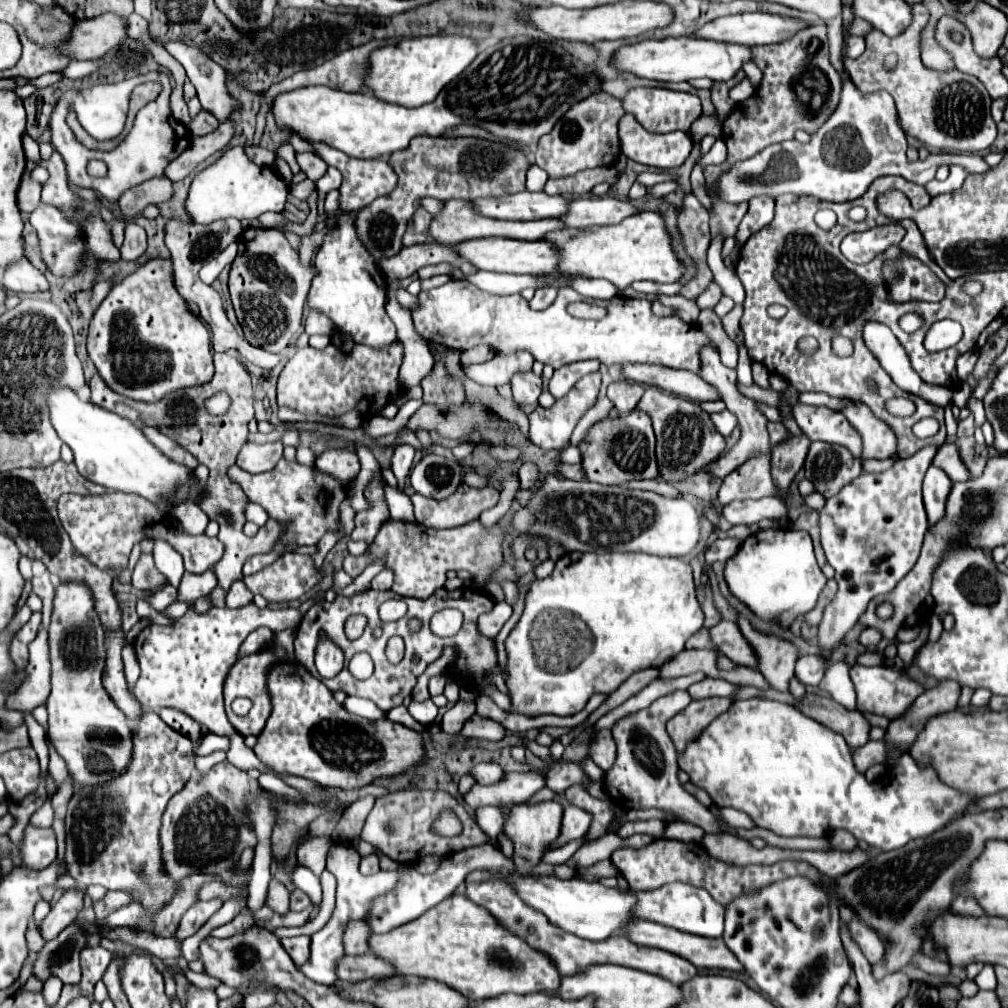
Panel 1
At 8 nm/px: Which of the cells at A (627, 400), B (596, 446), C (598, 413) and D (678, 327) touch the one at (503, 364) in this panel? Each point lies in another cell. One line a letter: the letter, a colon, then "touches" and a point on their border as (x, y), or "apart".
A: apart
B: apart
C: apart
D: touches (516, 351)

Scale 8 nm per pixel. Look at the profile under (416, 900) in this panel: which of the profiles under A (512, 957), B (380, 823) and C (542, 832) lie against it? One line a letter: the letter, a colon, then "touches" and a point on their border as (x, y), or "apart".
A: touches (414, 918)
B: touches (475, 846)
C: touches (514, 863)

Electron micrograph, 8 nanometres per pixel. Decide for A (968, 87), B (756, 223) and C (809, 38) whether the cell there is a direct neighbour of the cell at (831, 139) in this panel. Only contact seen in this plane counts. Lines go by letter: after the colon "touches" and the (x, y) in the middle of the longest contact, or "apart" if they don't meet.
A: touches (889, 94)
B: touches (761, 195)
C: touches (753, 155)

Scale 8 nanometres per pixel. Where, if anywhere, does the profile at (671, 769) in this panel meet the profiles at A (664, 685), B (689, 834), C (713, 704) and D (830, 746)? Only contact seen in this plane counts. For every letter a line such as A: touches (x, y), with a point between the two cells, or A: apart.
A: touches (647, 706)
B: touches (688, 823)
C: touches (667, 731)
D: touches (677, 762)

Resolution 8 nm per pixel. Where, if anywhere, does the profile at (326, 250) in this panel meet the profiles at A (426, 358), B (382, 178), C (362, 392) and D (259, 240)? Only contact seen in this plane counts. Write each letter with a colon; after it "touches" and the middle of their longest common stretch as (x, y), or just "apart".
A: touches (388, 314)
B: touches (341, 207)
C: touches (375, 347)
D: touches (311, 281)

